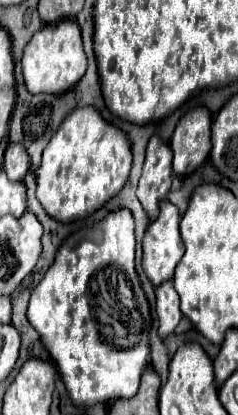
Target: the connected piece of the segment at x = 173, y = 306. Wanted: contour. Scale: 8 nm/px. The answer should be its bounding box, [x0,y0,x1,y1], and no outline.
[157,281,181,339]

